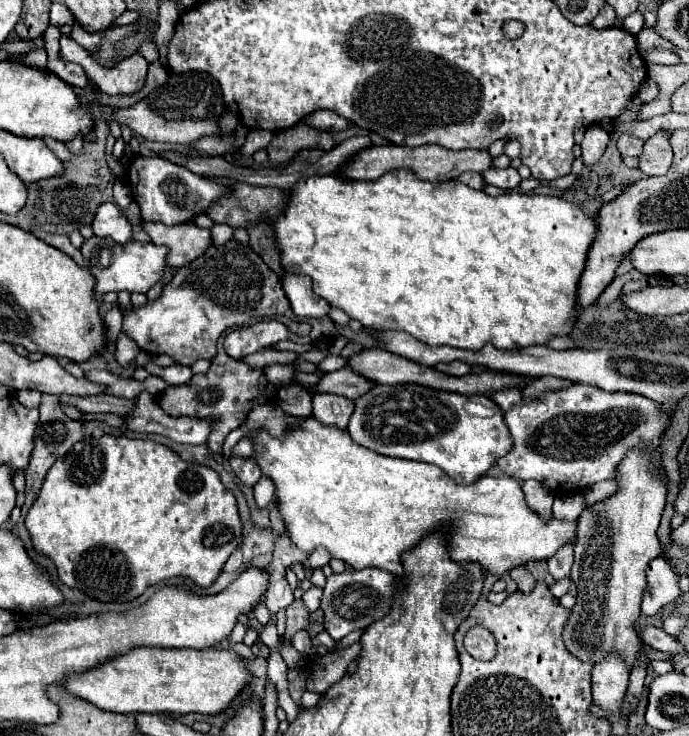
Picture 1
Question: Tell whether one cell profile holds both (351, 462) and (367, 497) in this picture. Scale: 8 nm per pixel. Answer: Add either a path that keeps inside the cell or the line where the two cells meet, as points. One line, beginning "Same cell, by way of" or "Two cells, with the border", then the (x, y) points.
Same cell, by way of (353, 480)

